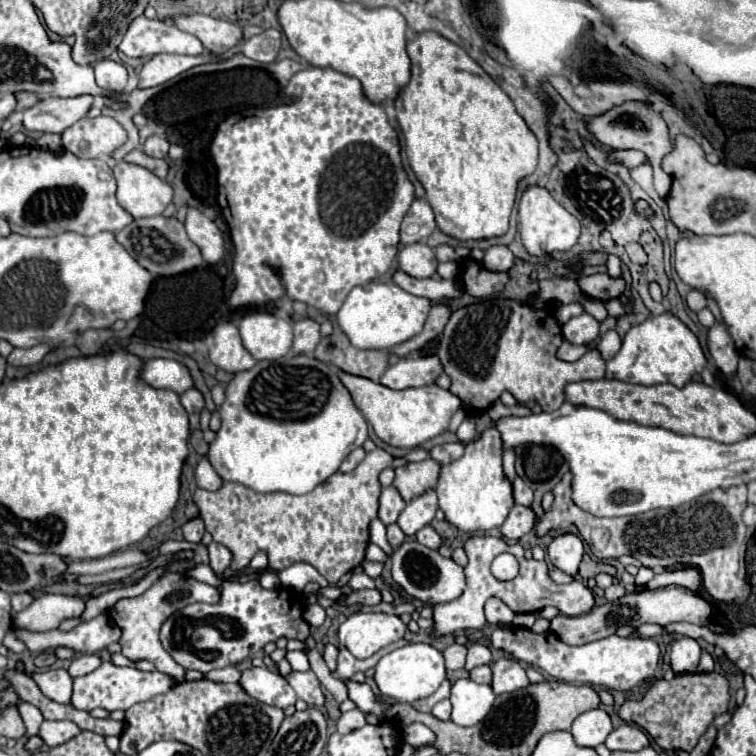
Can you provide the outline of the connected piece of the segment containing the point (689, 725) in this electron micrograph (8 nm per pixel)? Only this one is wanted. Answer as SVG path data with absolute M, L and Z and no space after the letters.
M678 674L670 682L658 680L640 702L624 702L620 718L644 728L662 750L690 752L712 720L728 710L728 700L728 680L722 674Z

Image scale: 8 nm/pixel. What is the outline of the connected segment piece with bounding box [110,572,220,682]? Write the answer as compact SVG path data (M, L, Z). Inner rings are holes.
M166 572L156 584L152 584L144 594L136 596L136 598L122 598L118 600L112 610L110 610L110 618L112 622L116 622L116 626L120 626L122 636L120 636L120 646L122 646L122 654L130 660L150 660L154 662L158 672L170 674L176 682L184 680L184 668L174 662L174 658L162 648L160 644L160 626L164 624L166 618L170 618L176 610L192 604L192 602L208 602L208 604L216 604L220 600L220 590L198 582L192 576L186 576L182 572Z

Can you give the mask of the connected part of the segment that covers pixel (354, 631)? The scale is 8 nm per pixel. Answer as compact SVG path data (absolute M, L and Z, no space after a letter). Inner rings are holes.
M354 612L340 626L338 638L356 658L368 658L380 648L404 638L406 624L384 612Z

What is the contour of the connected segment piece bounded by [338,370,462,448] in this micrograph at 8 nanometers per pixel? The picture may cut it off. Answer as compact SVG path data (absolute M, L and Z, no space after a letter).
M338 370L338 376L342 384L350 390L358 410L372 424L376 436L382 438L386 444L398 448L416 448L418 444L442 434L448 428L454 412L462 406L456 394L440 388L438 384L392 390L388 386L380 386L380 382L372 382L370 378L356 378L354 374L344 374L344 370Z

